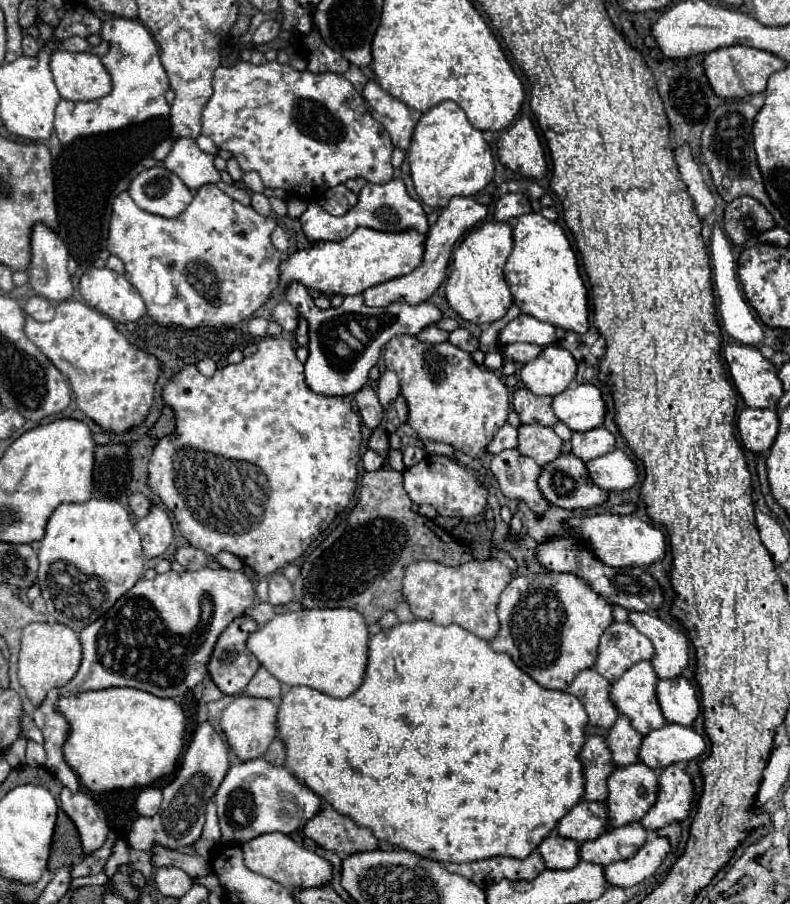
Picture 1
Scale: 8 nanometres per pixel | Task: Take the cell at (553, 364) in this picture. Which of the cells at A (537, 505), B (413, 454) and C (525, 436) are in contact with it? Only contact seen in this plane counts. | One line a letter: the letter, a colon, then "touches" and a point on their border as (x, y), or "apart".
A: apart
B: apart
C: apart

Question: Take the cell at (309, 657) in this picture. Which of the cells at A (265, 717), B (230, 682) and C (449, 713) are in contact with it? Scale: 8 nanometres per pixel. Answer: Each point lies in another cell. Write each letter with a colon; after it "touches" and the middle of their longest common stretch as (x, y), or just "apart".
A: apart
B: touches (248, 648)
C: touches (353, 691)

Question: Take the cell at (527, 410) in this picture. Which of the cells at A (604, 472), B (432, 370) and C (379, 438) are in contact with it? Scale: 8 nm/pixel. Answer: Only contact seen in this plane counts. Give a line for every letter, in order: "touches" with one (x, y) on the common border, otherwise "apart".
A: apart
B: touches (510, 399)
C: apart

